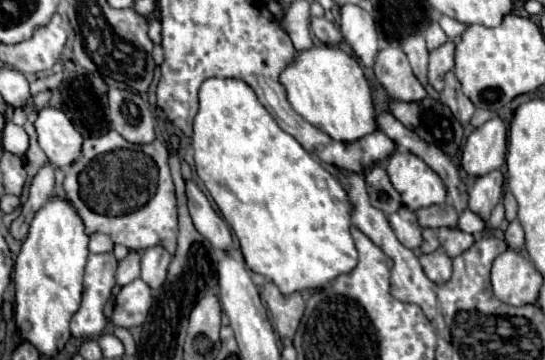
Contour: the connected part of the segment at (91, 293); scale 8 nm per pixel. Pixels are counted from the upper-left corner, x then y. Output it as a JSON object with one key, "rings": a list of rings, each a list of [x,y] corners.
{"rings":[[[91,253],[83,279],[83,303],[71,317],[71,335],[81,339],[99,337],[107,319],[103,313],[105,303],[115,287],[115,271],[119,261],[113,253]]]}

